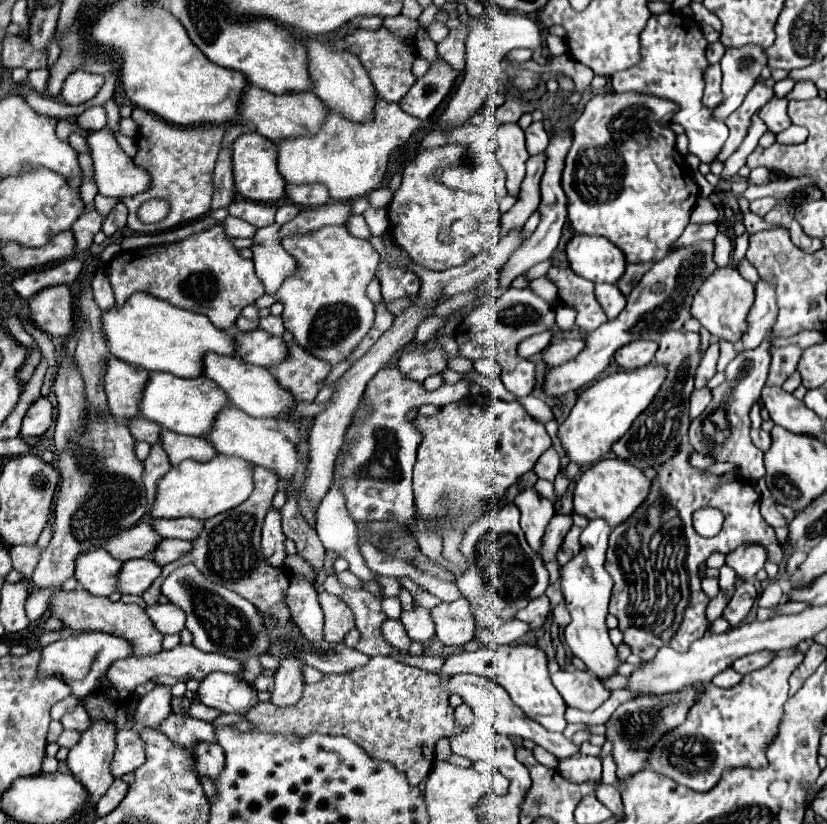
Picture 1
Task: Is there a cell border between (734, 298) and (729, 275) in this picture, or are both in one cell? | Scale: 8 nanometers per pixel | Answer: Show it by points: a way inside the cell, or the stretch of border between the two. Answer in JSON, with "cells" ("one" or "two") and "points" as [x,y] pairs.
{"cells":"one","points":[[723,288]]}

